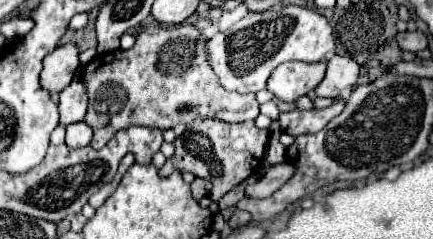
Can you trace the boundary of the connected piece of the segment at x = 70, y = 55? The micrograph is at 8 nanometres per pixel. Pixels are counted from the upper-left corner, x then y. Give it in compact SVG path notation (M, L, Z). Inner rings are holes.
M63 44L43 60L41 86L51 94L61 92L71 84L77 68L79 68L79 48L75 44Z

